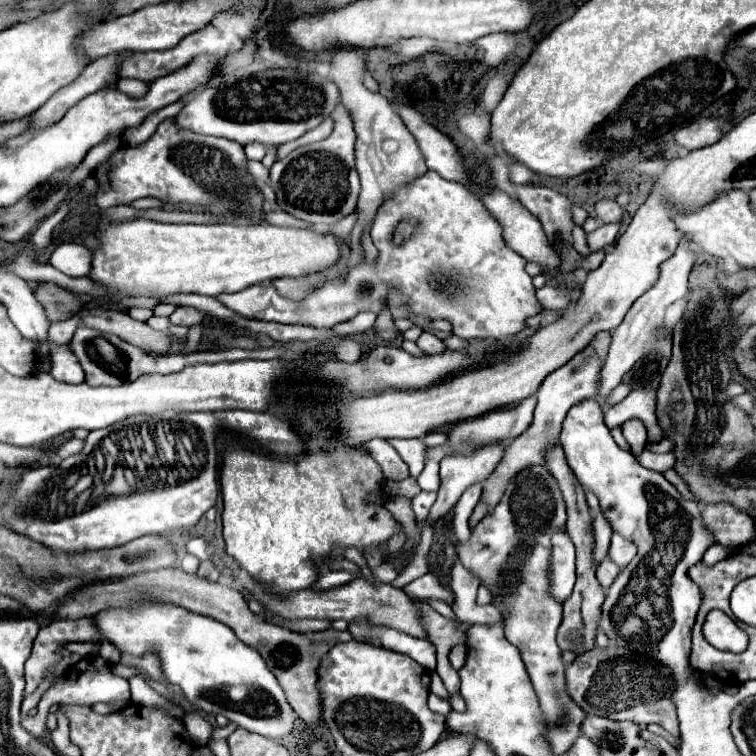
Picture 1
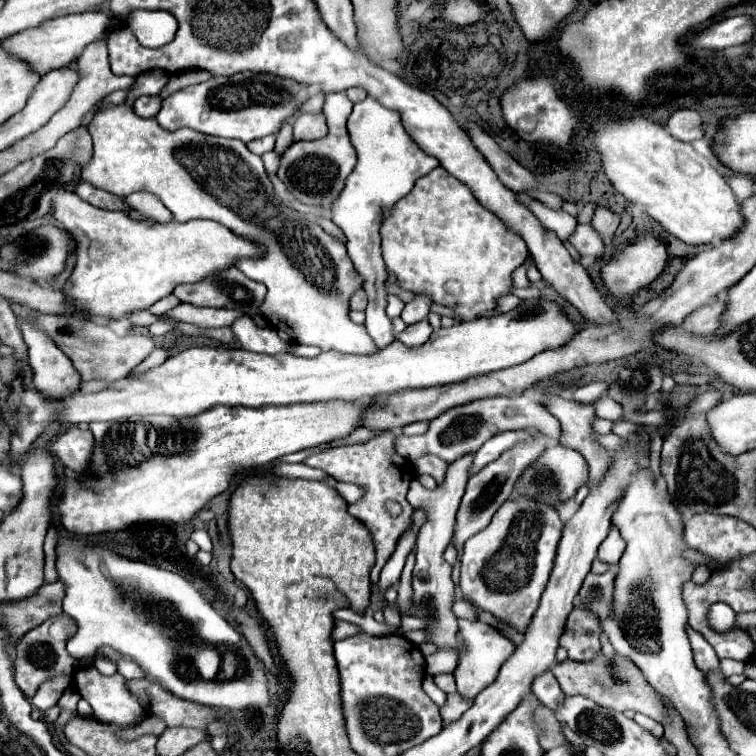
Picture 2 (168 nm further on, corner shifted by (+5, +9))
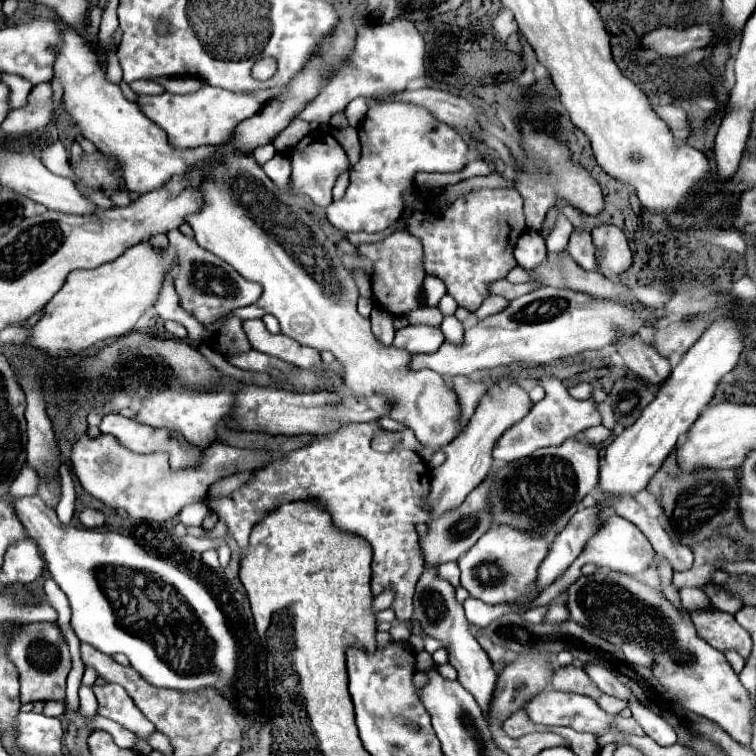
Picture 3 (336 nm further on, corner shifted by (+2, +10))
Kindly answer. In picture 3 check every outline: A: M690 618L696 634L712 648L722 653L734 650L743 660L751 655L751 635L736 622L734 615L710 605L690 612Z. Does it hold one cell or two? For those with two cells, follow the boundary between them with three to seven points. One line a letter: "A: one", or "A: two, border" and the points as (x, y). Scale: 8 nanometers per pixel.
A: one

